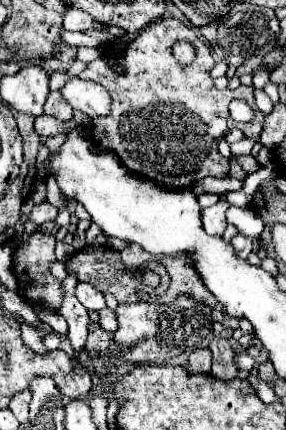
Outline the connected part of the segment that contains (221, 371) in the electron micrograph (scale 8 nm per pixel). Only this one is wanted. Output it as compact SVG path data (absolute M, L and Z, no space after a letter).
M214 338L209 349L212 353L211 373L217 379L233 379L237 377L237 367L234 364L234 351L225 338Z

